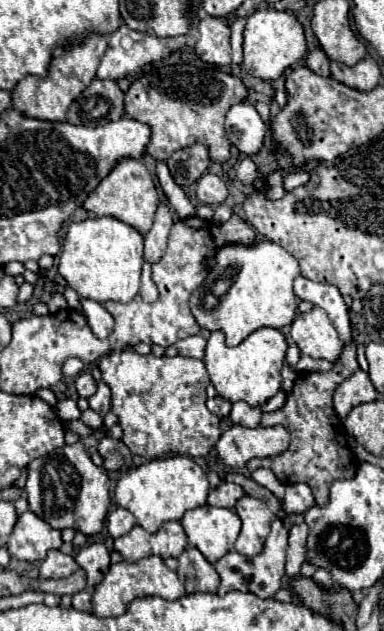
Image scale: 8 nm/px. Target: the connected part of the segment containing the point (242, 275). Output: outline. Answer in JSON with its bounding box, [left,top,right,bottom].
[190,240,298,346]

